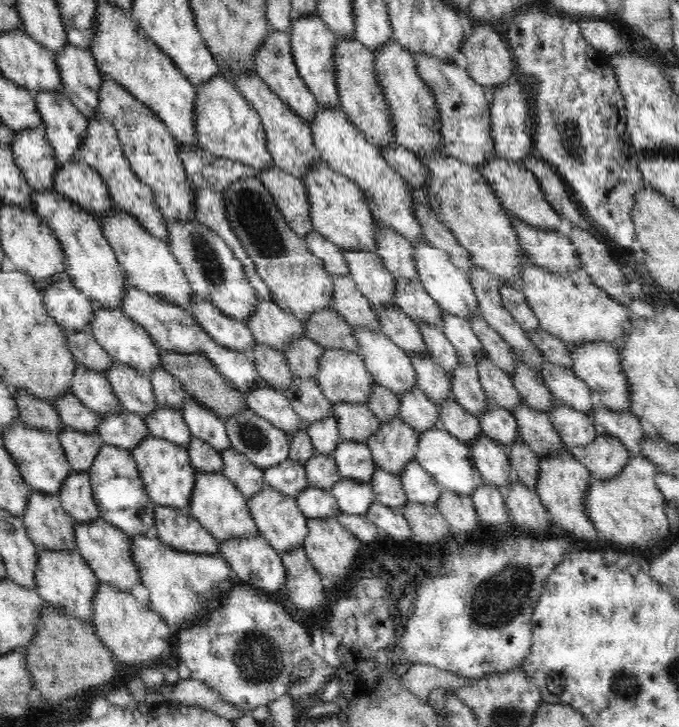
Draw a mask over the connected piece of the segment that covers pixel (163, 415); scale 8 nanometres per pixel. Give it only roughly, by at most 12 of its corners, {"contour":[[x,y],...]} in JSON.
{"contour":[[159,405],[144,423],[154,436],[187,447],[182,412]]}

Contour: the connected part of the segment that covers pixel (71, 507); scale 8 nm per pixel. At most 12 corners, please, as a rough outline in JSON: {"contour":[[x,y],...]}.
{"contour":[[88,470],[62,483],[62,508],[79,522],[100,518]]}

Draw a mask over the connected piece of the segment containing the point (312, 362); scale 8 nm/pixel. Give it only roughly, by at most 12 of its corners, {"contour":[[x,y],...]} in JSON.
{"contour":[[303,335],[284,350],[296,376],[316,379],[324,347]]}

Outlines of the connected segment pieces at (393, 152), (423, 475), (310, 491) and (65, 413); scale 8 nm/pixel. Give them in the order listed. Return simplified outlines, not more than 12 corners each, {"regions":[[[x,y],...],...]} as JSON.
{"regions":[[[396,142],[380,155],[410,186],[426,190],[429,170]],[[417,461],[408,462],[400,480],[412,502],[436,504],[440,489]],[[308,486],[296,496],[306,518],[341,512],[328,490]],[[73,391],[54,408],[66,427],[97,432],[98,417]]]}

